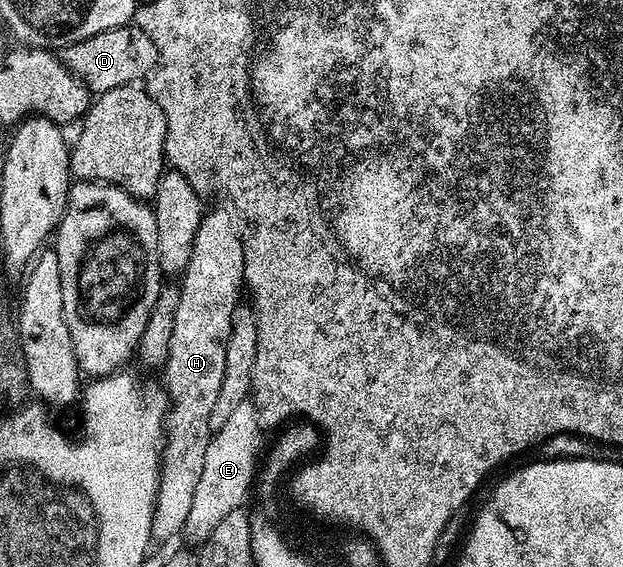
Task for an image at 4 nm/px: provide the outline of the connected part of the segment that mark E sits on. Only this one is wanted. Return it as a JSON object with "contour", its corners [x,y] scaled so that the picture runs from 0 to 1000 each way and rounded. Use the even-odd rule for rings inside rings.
{"contour":[[[400,709],[377,716],[371,737],[360,746],[358,755],[337,767],[332,802],[326,808],[326,838],[319,843],[307,901],[300,905],[300,921],[291,937],[294,952],[310,959],[303,963],[321,963],[368,901],[393,889],[393,873],[398,868],[401,873],[416,831],[416,806],[422,797],[419,767],[419,746]]]}

